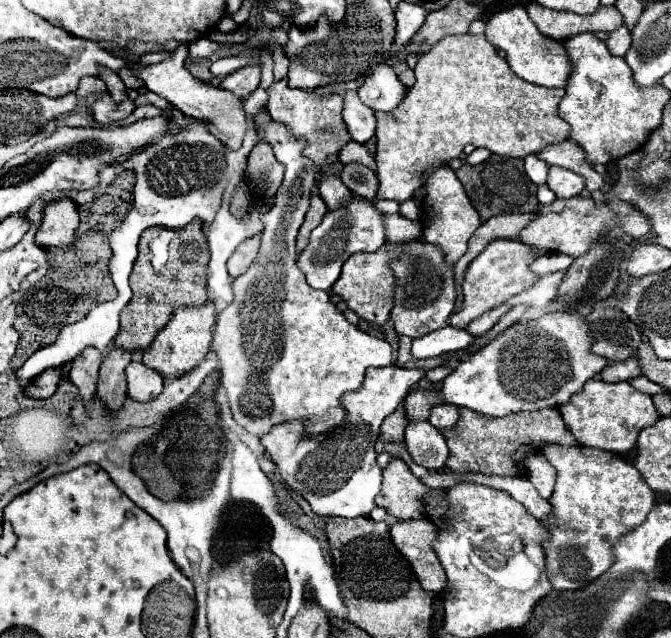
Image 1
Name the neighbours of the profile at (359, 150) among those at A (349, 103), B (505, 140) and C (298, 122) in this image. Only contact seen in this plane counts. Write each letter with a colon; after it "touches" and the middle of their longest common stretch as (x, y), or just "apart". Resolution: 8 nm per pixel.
A: touches (358, 141)
B: touches (376, 162)
C: touches (343, 147)

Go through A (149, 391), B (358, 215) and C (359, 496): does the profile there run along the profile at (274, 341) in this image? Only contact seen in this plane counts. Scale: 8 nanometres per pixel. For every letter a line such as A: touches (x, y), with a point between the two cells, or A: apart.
A: apart
B: touches (305, 278)
C: touches (340, 403)

